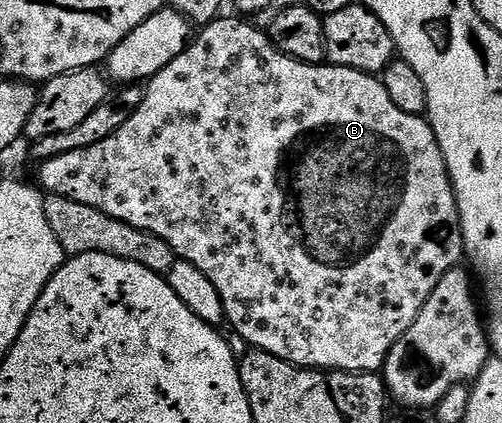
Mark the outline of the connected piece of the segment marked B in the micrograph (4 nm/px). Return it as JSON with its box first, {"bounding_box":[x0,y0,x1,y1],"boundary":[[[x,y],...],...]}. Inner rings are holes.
{"bounding_box":[37,17,464,372],"boundary":[[[219,17],[214,22],[205,24],[199,30],[202,32],[199,35],[197,32],[193,36],[192,42],[184,49],[184,53],[180,53],[180,57],[176,57],[176,61],[172,61],[172,65],[164,65],[164,69],[160,69],[160,73],[156,73],[148,80],[144,87],[146,96],[144,101],[140,101],[140,109],[136,109],[136,113],[132,113],[132,117],[128,121],[124,121],[124,125],[120,125],[120,129],[116,129],[116,133],[112,133],[112,137],[104,137],[104,141],[91,147],[81,147],[64,155],[58,155],[56,158],[45,160],[39,166],[42,168],[38,171],[39,181],[37,180],[37,182],[46,195],[59,195],[60,197],[68,197],[72,201],[80,201],[80,205],[100,209],[100,213],[104,213],[116,221],[124,221],[136,229],[147,231],[164,240],[174,250],[178,259],[196,265],[196,269],[200,269],[200,273],[204,273],[204,277],[208,277],[208,281],[212,281],[212,285],[216,285],[216,293],[220,293],[220,301],[224,305],[225,322],[231,323],[235,333],[244,342],[250,343],[246,345],[251,348],[267,351],[272,357],[282,359],[285,363],[291,363],[294,367],[305,367],[316,371],[381,372],[386,365],[386,358],[392,345],[396,345],[396,341],[400,341],[400,337],[404,337],[404,333],[408,333],[408,329],[412,329],[416,317],[420,317],[420,309],[424,309],[428,297],[432,297],[432,289],[436,289],[436,285],[440,285],[442,278],[450,271],[455,270],[464,259],[462,226],[458,220],[454,186],[446,168],[444,153],[440,153],[440,145],[436,141],[434,130],[431,129],[429,122],[423,116],[404,113],[400,109],[396,109],[396,104],[392,102],[392,97],[388,97],[388,89],[384,89],[382,80],[378,75],[369,75],[363,71],[347,67],[302,63],[298,59],[293,59],[291,55],[283,55],[274,46],[269,34],[263,28],[261,31],[260,28],[253,27],[250,21],[243,21],[241,18],[238,18],[239,20],[226,18]]]}

